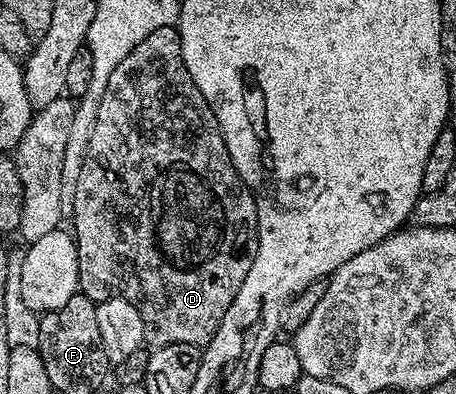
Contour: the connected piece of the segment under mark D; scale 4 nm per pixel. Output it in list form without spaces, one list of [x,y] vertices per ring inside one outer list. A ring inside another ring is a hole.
[[[175,25],[157,27],[157,31],[145,35],[145,39],[141,39],[141,43],[137,43],[137,47],[133,47],[129,55],[125,55],[125,59],[121,60],[109,76],[109,85],[101,98],[93,135],[90,136],[88,150],[85,151],[80,179],[77,181],[75,194],[72,195],[69,217],[75,220],[73,236],[77,247],[80,293],[96,303],[108,301],[110,297],[120,297],[133,303],[133,307],[137,307],[137,315],[141,315],[144,342],[157,349],[173,343],[206,347],[213,339],[213,335],[217,335],[217,327],[221,327],[221,319],[225,319],[229,303],[237,299],[237,291],[241,291],[241,283],[245,283],[245,275],[249,275],[249,267],[253,267],[253,259],[257,255],[259,242],[257,207],[255,196],[251,194],[251,190],[233,167],[231,156],[225,147],[225,139],[221,135],[219,124],[205,95],[197,91],[197,83],[193,83],[185,67],[181,39]]]

